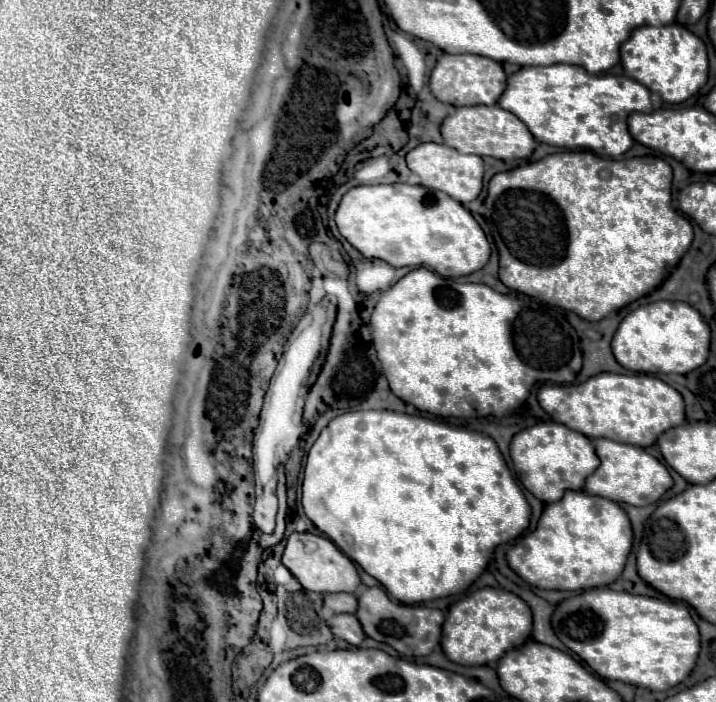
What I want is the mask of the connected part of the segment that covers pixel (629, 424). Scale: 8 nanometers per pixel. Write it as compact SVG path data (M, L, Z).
M600 373L578 385L542 385L540 407L556 421L590 439L606 437L636 447L650 447L660 433L686 421L682 395L652 375Z

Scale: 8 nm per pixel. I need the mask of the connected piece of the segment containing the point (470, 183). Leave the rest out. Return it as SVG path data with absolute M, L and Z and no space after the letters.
M422 143L422 145L414 147L412 151L408 151L406 163L408 163L408 169L420 177L420 185L444 191L446 195L454 197L460 203L474 201L482 191L484 167L482 167L482 157L478 157L478 155L464 155L448 145Z

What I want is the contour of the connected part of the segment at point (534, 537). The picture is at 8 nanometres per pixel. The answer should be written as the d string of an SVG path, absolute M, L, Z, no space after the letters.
M566 491L560 501L548 503L544 507L536 529L520 537L506 551L506 561L516 575L520 575L526 583L538 589L578 591L578 589L604 587L616 581L624 569L630 549L632 549L632 527L626 511L618 503L604 497L586 495L582 491Z

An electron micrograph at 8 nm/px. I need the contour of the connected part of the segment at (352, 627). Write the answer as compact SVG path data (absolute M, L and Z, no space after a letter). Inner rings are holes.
M332 615L326 619L326 625L330 627L330 631L334 633L334 637L344 639L350 645L360 645L362 639L366 637L362 633L362 627L358 625L358 619L354 615Z

